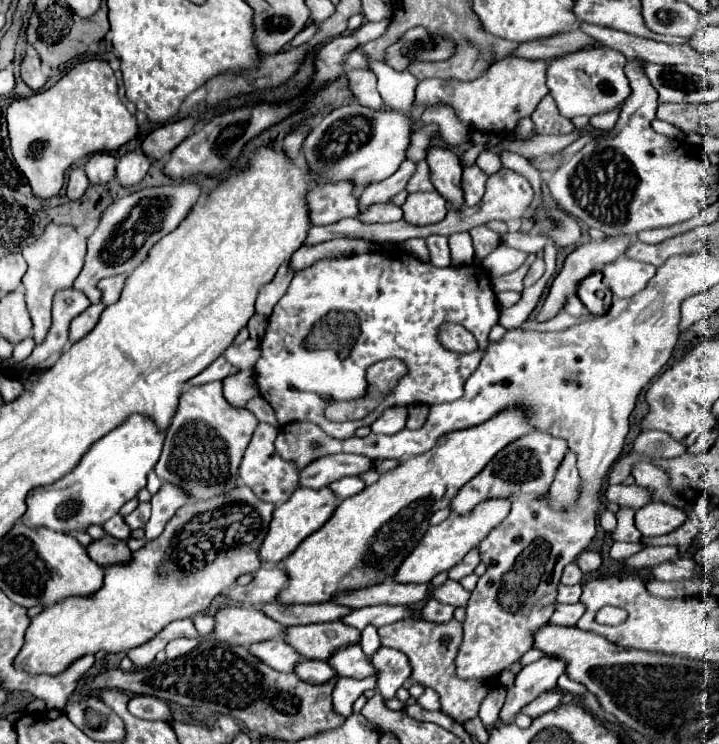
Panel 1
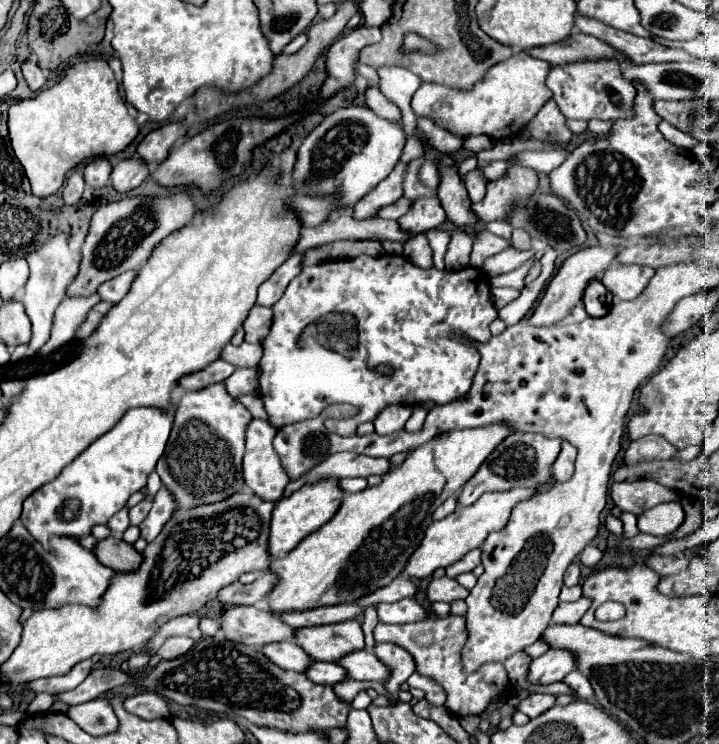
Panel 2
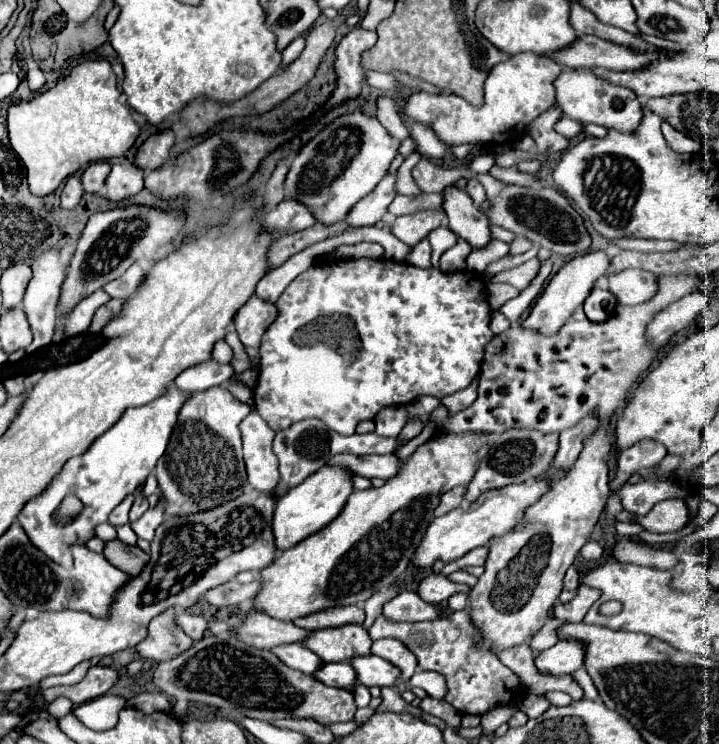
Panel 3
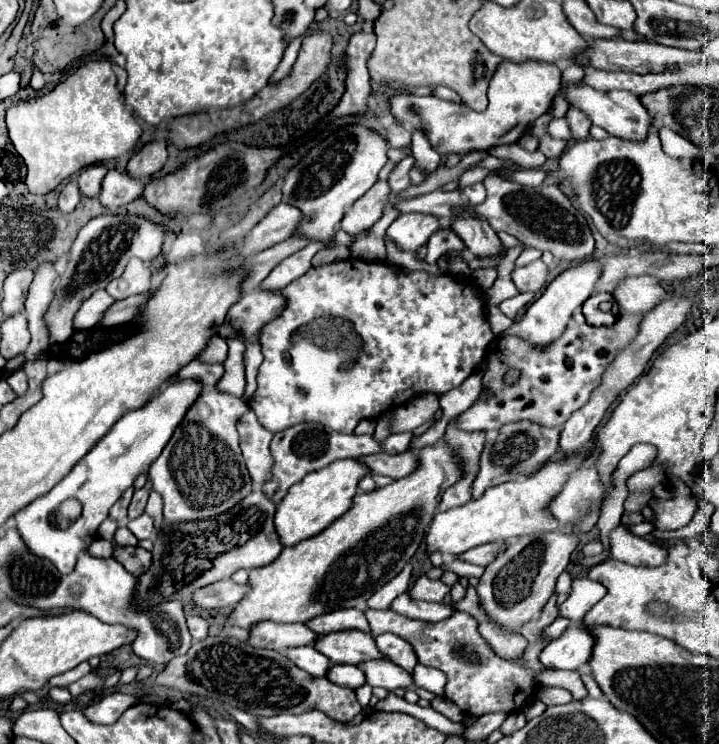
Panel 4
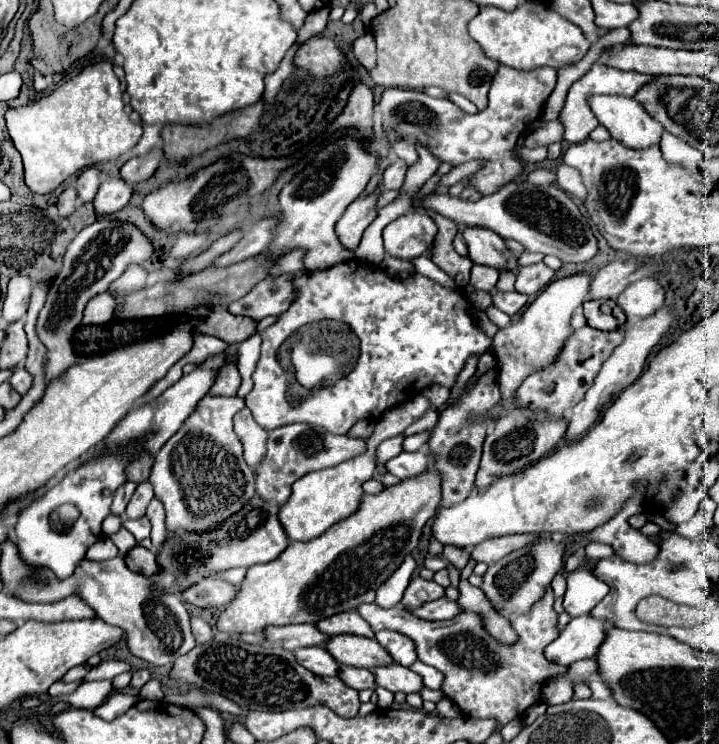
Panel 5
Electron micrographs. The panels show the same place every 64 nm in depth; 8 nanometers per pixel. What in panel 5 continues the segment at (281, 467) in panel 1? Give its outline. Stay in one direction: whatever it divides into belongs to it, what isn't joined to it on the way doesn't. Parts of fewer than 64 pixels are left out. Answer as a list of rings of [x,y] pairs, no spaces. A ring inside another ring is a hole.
[[[244,408],[236,414],[234,432],[238,434],[238,438],[244,446],[244,460],[256,472],[256,468],[260,466],[260,460],[264,460],[268,432],[256,424],[256,420],[248,408]]]

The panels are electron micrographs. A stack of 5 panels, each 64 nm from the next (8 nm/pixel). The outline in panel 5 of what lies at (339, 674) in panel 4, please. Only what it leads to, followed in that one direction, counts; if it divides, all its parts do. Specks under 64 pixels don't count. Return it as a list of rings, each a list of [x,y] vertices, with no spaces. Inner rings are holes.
[[[342,666],[340,668],[340,680],[344,680],[344,684],[348,684],[354,690],[364,690],[364,688],[376,688],[374,684],[374,676],[370,670],[366,668],[354,668],[354,666]]]

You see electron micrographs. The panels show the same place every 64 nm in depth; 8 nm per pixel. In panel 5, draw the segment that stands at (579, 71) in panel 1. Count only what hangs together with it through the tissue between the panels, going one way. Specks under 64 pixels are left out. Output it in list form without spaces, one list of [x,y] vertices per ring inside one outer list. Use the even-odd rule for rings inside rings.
[[[588,96],[588,106],[592,108],[596,120],[610,132],[610,136],[618,142],[622,142],[628,148],[648,148],[652,144],[660,142],[660,134],[664,132],[662,124],[658,124],[644,108],[628,96]]]

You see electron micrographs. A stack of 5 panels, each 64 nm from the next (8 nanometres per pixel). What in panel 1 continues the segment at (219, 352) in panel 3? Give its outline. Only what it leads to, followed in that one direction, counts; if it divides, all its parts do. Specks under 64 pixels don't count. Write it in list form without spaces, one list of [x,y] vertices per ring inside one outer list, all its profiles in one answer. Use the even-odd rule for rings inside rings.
[[[246,340],[240,346],[236,346],[236,344],[228,346],[224,356],[236,370],[252,370],[256,360],[260,358],[260,348],[258,348],[256,340]]]

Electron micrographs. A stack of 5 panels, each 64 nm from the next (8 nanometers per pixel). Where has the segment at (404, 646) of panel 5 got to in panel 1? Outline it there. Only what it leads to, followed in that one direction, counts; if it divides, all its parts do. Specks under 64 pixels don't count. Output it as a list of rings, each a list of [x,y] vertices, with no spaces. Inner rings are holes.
[[[380,648],[372,656],[372,664],[376,668],[378,678],[378,692],[384,700],[390,700],[396,696],[396,690],[408,680],[410,676],[410,664],[406,654],[394,648]]]

